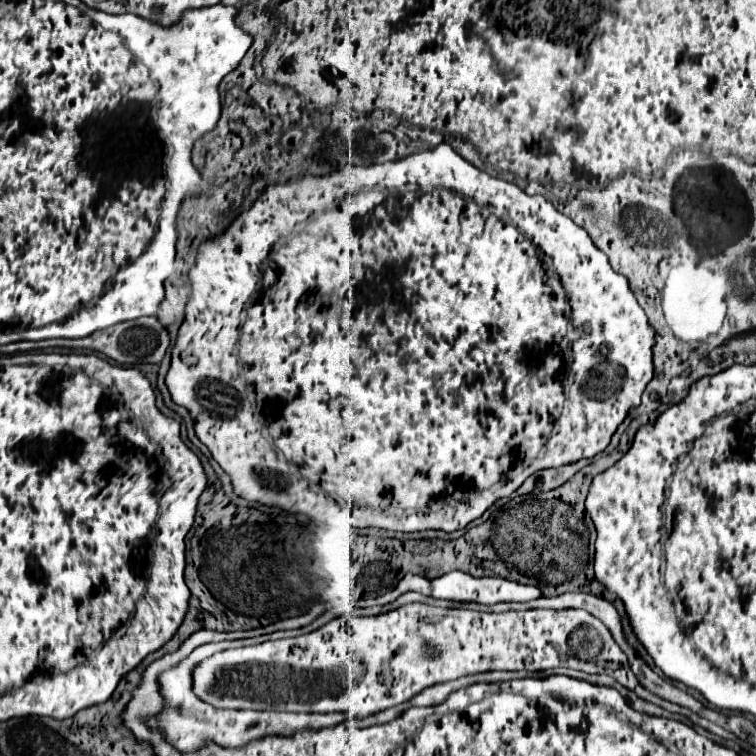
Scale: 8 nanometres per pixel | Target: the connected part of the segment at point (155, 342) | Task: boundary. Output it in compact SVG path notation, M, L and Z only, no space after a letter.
M141 317L135 321L127 321L121 325L113 325L109 329L97 331L91 337L67 341L67 339L47 339L47 347L71 347L71 349L93 349L99 351L123 365L137 365L137 363L161 363L167 349L171 347L169 331L159 323L157 317Z

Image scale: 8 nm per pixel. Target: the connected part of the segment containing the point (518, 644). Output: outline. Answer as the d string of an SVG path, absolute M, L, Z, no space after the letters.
M409 603L375 617L337 617L317 631L295 639L279 639L239 649L225 649L207 657L193 671L193 693L201 701L217 709L273 709L295 713L341 711L353 719L361 719L383 709L407 703L429 685L447 683L465 675L485 671L519 671L521 665L527 671L571 667L585 673L605 673L619 681L623 687L635 691L641 699L653 701L663 709L689 717L693 723L714 733L714 726L707 719L643 689L629 669L625 653L613 641L609 629L583 609L481 613L471 609L441 609L425 603Z

